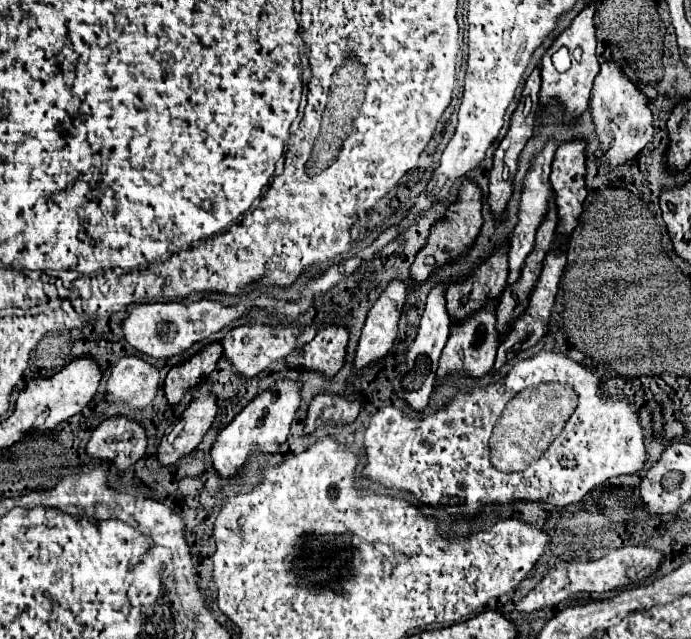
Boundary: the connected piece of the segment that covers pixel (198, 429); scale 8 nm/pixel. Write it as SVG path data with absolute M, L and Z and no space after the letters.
M199 388L195 394L195 402L185 410L183 414L183 426L175 434L169 430L165 432L159 448L157 448L157 460L161 466L173 466L181 456L191 454L205 432L211 428L217 414L217 402L211 392L205 392L205 388Z

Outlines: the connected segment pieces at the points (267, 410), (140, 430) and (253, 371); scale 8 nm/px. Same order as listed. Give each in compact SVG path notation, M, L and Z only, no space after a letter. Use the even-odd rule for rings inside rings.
M283 382L283 384L279 384L277 390L263 392L261 396L257 396L257 400L253 404L247 404L243 408L243 412L237 414L235 420L219 432L219 436L211 448L211 464L213 464L215 472L221 478L233 478L243 470L245 462L253 454L259 454L259 452L261 454L277 454L279 446L289 436L289 428L291 428L291 422L293 422L299 402L301 402L299 384Z
M109 418L97 426L87 442L87 454L91 458L107 460L117 466L117 474L123 474L129 466L143 458L147 448L145 428L129 418Z
M249 324L239 326L227 332L227 336L221 340L223 356L231 362L233 372L241 378L255 378L261 372L265 372L275 360L281 360L289 356L293 350L303 350L305 344L309 344L315 336L315 326L295 326L295 324L277 324L277 326L261 326L261 324Z

